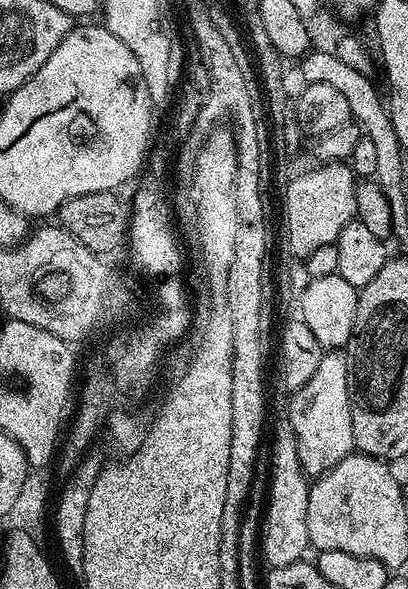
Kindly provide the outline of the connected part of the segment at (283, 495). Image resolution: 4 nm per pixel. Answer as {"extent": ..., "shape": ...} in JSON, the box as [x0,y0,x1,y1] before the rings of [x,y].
{"extent":[260,417,310,568],"shape":[[[282,417],[282,420],[274,427],[274,468],[271,466],[268,471],[268,494],[265,496],[264,518],[260,523],[260,551],[266,554],[266,559],[271,568],[288,566],[301,560],[310,547],[308,537],[308,493],[310,483],[308,477],[302,472],[300,465],[300,453],[296,433],[292,429],[289,418]]]}

